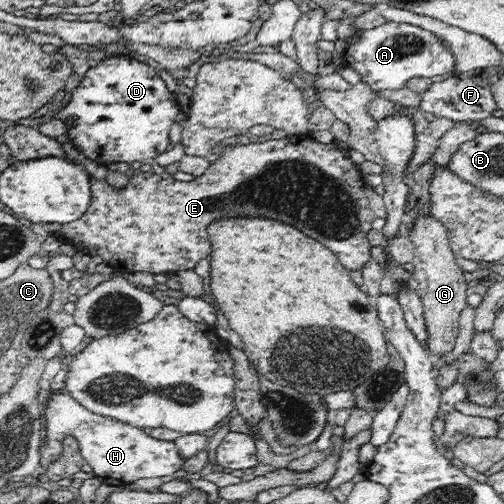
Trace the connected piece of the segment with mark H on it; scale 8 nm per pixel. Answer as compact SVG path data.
M65 389L54 392L49 398L42 412L46 421L46 440L39 446L39 464L45 469L61 458L62 444L67 437L74 437L78 441L84 461L92 467L95 477L101 477L104 483L130 484L140 478L172 475L183 468L185 459L178 452L174 441L157 440L133 425L93 414Z

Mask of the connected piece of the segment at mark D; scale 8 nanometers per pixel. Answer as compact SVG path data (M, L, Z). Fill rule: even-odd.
M125 54L112 55L91 67L80 84L72 90L71 100L64 105L56 118L62 122L73 121L66 129L69 142L81 153L98 164L123 163L129 169L142 167L156 160L160 153L166 152L170 139L168 132L180 114L174 92L170 92L164 80L154 67L145 64L141 58Z

